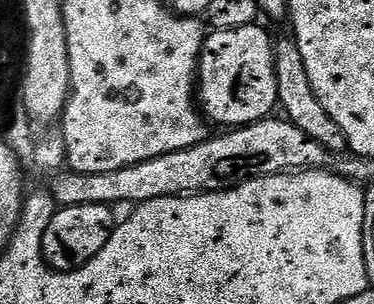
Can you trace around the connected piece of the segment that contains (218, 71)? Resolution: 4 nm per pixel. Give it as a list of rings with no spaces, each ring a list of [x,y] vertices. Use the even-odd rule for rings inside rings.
[[[255,23],[241,28],[221,28],[209,31],[204,37],[198,69],[198,107],[213,125],[253,124],[256,120],[271,117],[277,107],[274,40],[260,27]]]

